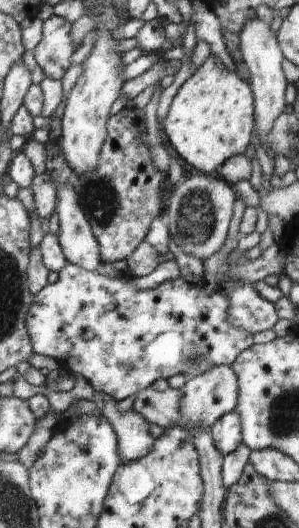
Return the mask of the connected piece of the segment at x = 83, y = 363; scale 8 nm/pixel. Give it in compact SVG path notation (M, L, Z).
M68 262L59 272L58 280L52 284L46 284L33 299L33 304L28 308L26 316L26 325L28 335L32 342L33 353L38 355L48 355L52 359L57 360L61 365L69 367L70 373L80 373L88 383L92 385L96 392L102 392L110 397L113 397L117 402L121 399L126 399L130 395L136 395L139 391L151 387L157 379L167 380L172 375L184 373L187 367L192 362L198 362L200 358L208 360L214 366L230 366L238 357L238 354L245 349L248 349L255 343L253 335L242 329L235 328L227 319L227 309L229 303L226 296L223 296L219 291L213 292L211 295L206 295L204 287L192 285L184 278L165 280L155 289L137 291L132 284L134 278L128 274L125 277L111 278L100 275L97 271L86 271L84 268Z

